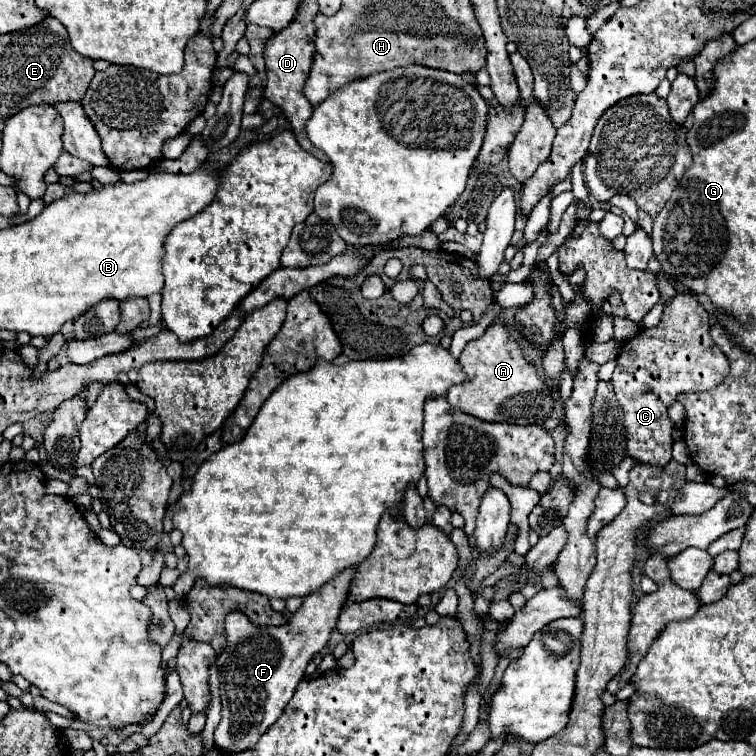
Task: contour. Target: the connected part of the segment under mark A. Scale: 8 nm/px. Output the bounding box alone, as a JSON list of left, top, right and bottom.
[446,323,560,425]

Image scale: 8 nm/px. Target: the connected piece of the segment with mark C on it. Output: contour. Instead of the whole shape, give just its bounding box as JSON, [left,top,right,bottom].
[612,291,728,467]

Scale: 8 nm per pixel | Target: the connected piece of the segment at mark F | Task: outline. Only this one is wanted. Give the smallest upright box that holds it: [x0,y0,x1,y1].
[214,567,356,753]

